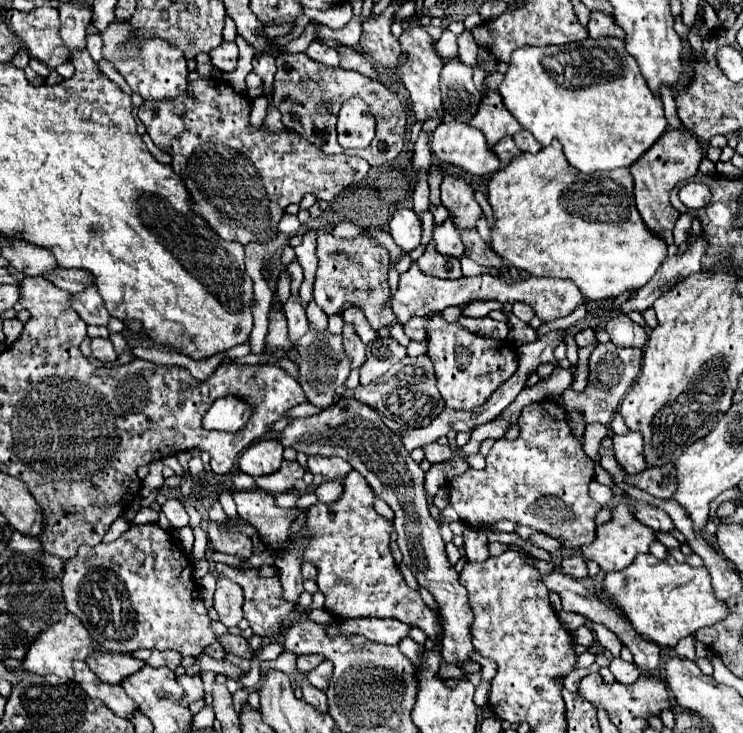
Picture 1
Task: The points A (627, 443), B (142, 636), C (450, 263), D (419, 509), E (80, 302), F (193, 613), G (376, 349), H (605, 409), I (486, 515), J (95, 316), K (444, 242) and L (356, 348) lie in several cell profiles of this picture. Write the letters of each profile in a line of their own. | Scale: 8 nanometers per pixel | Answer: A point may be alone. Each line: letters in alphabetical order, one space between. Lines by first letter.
A
B F
C
D
E J
G
H
I
K
L

